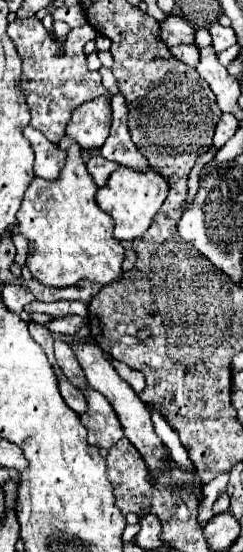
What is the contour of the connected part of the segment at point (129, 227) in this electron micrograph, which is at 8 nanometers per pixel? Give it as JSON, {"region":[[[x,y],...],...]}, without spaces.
{"region":[[[118,166],[112,176],[108,178],[106,186],[98,188],[96,202],[102,210],[110,212],[116,220],[114,226],[114,238],[118,240],[136,240],[142,238],[142,234],[150,228],[152,218],[160,210],[162,202],[166,200],[168,188],[166,180],[158,172],[138,172],[126,166]]]}

